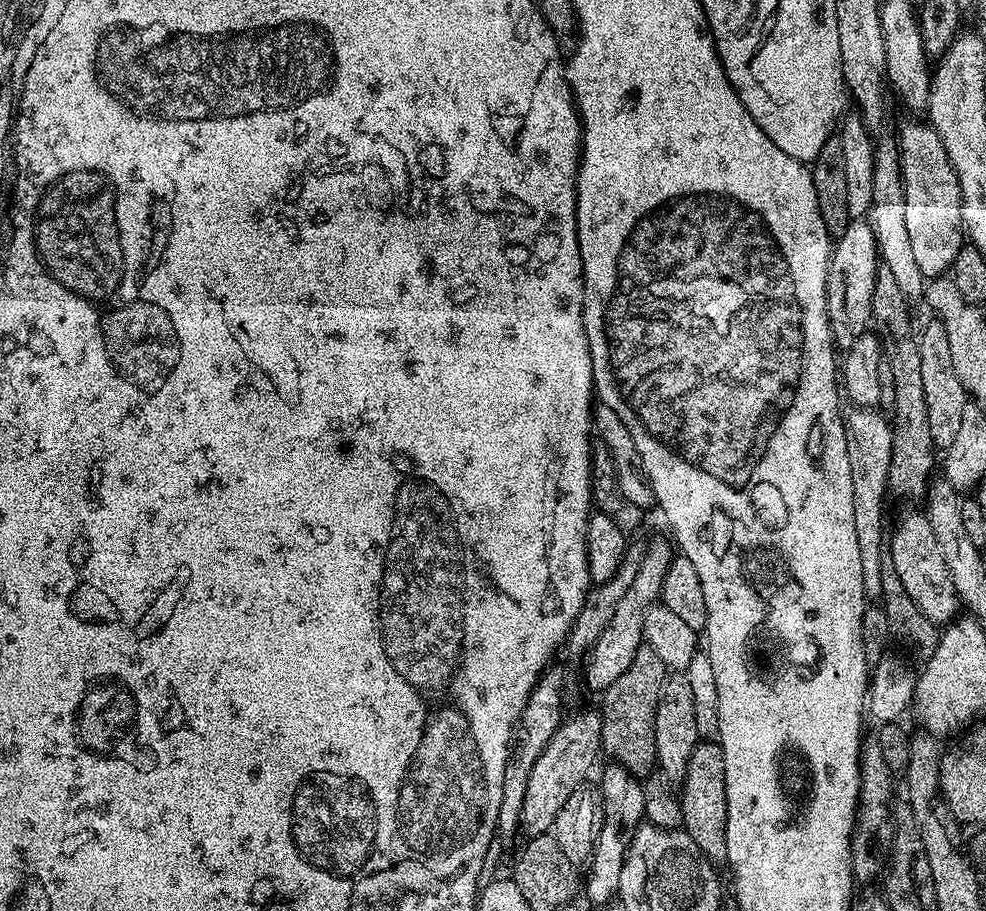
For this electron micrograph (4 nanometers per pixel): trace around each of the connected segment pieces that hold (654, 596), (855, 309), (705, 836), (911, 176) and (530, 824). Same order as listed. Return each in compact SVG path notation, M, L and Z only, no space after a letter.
M656 540L652 545L650 543L647 545L638 574L634 576L634 583L630 590L626 590L622 602L618 602L614 618L610 618L610 624L606 626L606 630L602 630L602 634L594 642L592 651L586 657L588 665L584 668L584 680L588 683L589 690L596 694L603 693L605 688L618 682L620 675L630 670L634 654L638 654L638 650L644 644L644 615L660 600L662 582L666 578L666 570L674 555L673 545L665 540Z
M862 218L853 219L846 231L840 237L837 237L836 243L833 245L832 257L828 262L828 272L827 272L827 314L828 314L828 325L831 326L832 339L833 343L841 350L847 351L850 346L854 344L854 339L860 337L862 333L866 332L871 325L871 316L872 312L870 310L870 302L873 301L873 290L874 290L874 282L877 278L877 270L880 267L880 259L879 259L879 246L878 240L876 238L876 234L874 229L869 221L866 221Z
M704 738L694 746L694 754L690 754L690 766L686 766L686 774L679 789L682 806L683 831L698 842L698 850L706 854L713 862L724 862L728 859L726 846L726 762L722 754L722 746L715 739Z
M908 120L896 134L906 194L906 230L909 231L910 246L919 269L927 279L932 279L949 271L958 250L964 245L961 184L941 136L925 121Z
M599 711L582 712L574 718L565 719L550 740L547 743L546 750L542 752L540 758L534 764L534 769L530 772L530 779L527 782L526 798L523 802L523 814L521 816L521 823L523 829L529 835L545 835L554 825L556 816L560 812L560 808L564 806L564 802L568 800L570 794L576 790L577 786L585 783L589 777L588 772L591 770L597 756L601 755L601 734L602 722Z

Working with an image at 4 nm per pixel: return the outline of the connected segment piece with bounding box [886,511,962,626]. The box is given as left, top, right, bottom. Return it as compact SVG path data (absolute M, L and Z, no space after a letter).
M923 511L901 514L896 529L893 532L891 529L886 552L898 578L902 578L902 586L906 586L906 594L910 594L914 606L922 610L931 624L944 626L957 619L962 608L960 595L954 590L954 582L950 582L950 570L946 570L946 562L942 562L942 550L938 550L934 530L930 530L930 522Z

